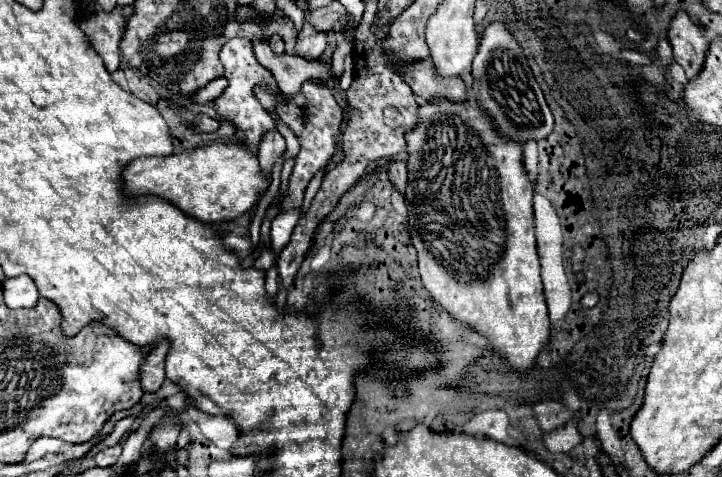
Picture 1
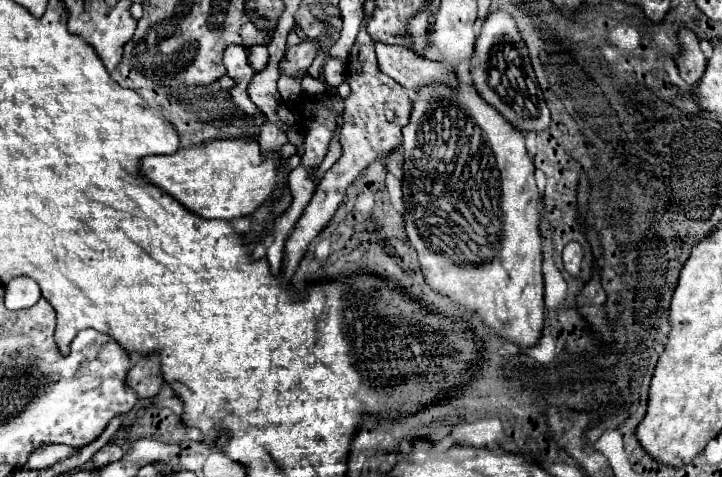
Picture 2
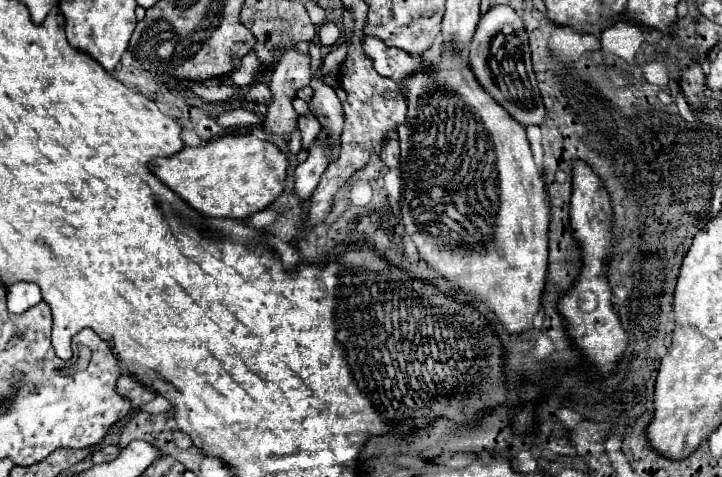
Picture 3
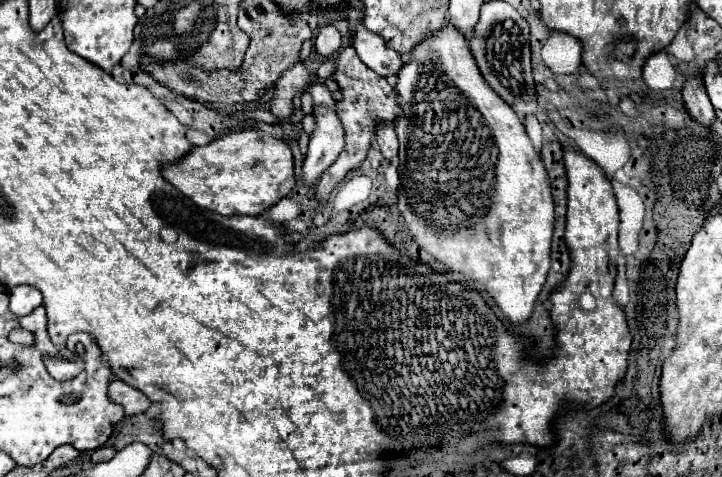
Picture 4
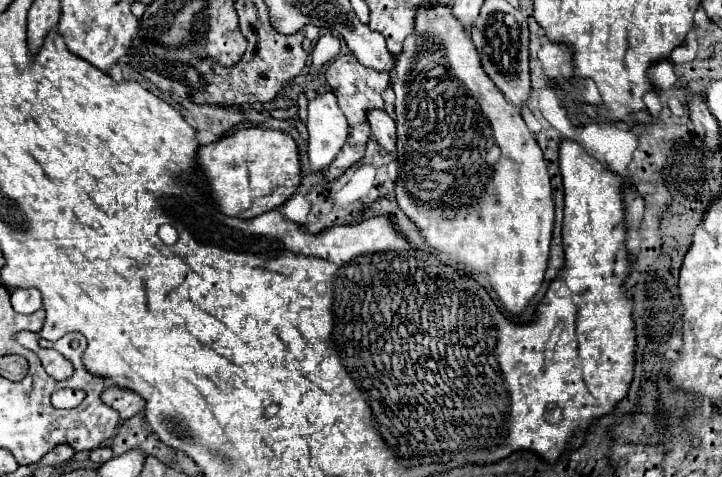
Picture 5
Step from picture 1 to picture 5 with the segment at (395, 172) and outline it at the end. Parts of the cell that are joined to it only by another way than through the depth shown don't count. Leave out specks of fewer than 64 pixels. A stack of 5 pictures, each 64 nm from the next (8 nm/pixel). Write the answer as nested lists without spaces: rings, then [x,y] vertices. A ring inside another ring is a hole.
[[[372,110],[368,112],[368,120],[372,126],[372,136],[376,136],[376,142],[382,150],[394,152],[396,150],[396,124],[386,114],[386,110]]]

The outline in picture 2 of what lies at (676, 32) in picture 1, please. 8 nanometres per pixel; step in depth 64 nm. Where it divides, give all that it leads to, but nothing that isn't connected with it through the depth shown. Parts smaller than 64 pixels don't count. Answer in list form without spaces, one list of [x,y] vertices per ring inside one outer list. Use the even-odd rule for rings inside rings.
[[[682,26],[678,30],[678,42],[680,42],[680,52],[676,56],[676,64],[680,68],[680,76],[686,80],[686,84],[694,86],[704,74],[706,56],[700,50],[698,36],[688,26]]]

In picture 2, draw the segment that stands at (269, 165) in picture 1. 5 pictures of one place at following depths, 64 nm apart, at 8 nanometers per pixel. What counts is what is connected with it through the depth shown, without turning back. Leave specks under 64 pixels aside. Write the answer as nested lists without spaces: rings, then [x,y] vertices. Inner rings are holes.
[[[272,122],[264,124],[264,128],[260,128],[260,136],[258,136],[258,144],[260,144],[260,150],[262,152],[272,152],[272,154],[278,154],[280,148],[286,144],[286,134],[274,126]]]

